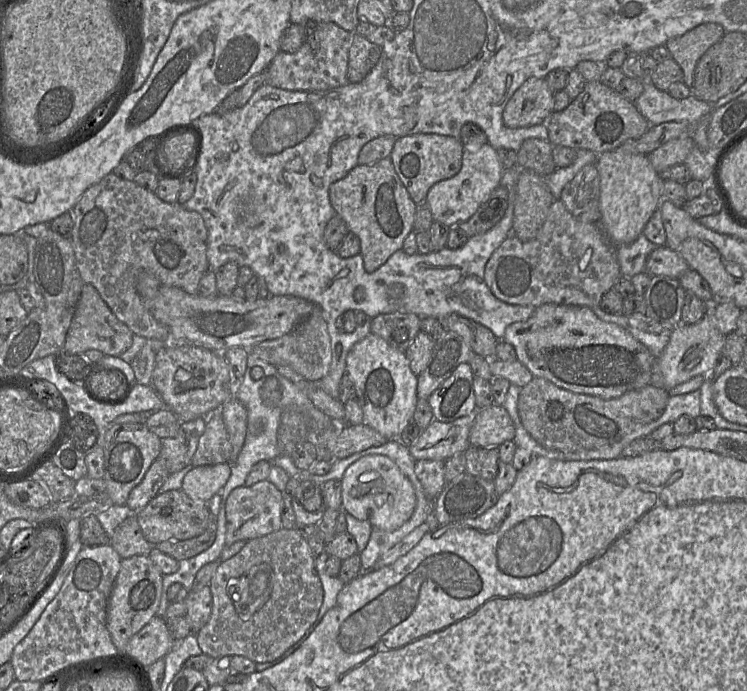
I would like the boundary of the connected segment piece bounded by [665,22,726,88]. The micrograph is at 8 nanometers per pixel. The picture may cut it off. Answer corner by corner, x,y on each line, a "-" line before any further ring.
703,23
681,36
669,39
665,47
683,70
683,82
691,88
694,73
701,56
726,33
717,23

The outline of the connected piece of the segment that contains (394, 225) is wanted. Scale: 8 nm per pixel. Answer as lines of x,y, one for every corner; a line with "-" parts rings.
390,158
356,166
343,179
330,185
329,199
348,232
359,238
360,255
368,273
377,270
390,256
401,250
404,240
414,230
417,204
396,174

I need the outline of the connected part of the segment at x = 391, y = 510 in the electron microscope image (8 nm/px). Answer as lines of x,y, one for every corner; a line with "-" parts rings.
366,455
349,465
341,478
341,508
358,520
368,521
372,528
394,531
401,527
413,514
416,496
412,483
399,467
387,456

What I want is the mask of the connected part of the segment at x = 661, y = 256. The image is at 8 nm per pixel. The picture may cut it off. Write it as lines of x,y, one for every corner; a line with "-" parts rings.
666,245
659,246
658,248
653,250
649,254
645,266
645,272
650,274
651,276
666,276
675,279
678,279
680,275
688,269
691,268
689,267
686,260

